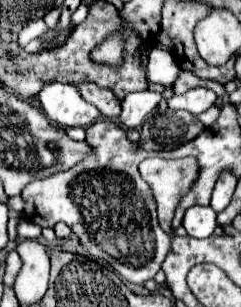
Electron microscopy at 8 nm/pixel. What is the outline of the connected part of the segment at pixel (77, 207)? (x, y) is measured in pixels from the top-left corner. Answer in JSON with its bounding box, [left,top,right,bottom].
[23,119,171,285]

